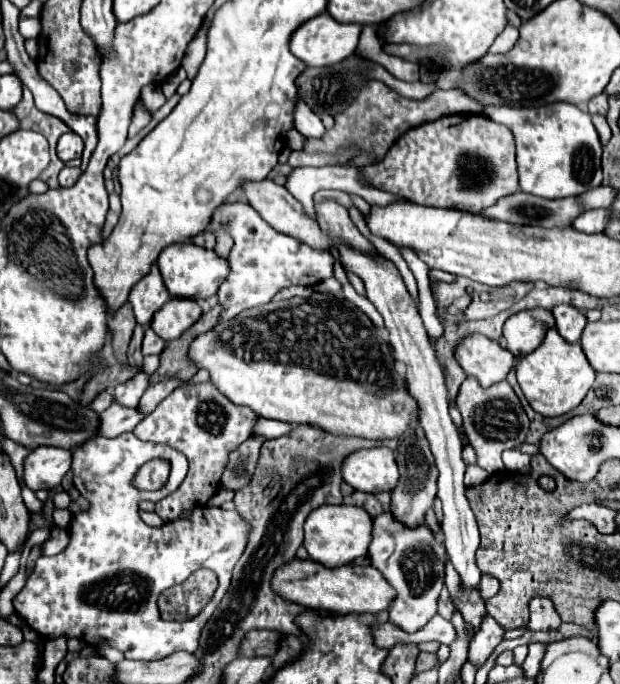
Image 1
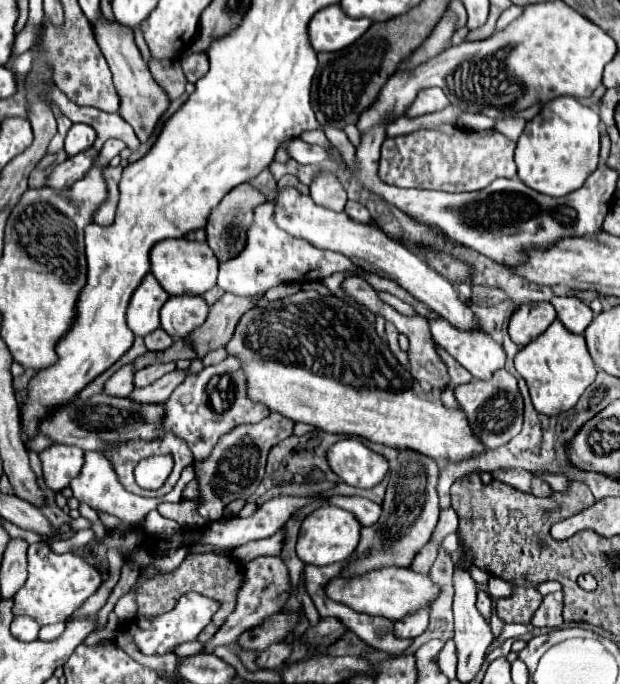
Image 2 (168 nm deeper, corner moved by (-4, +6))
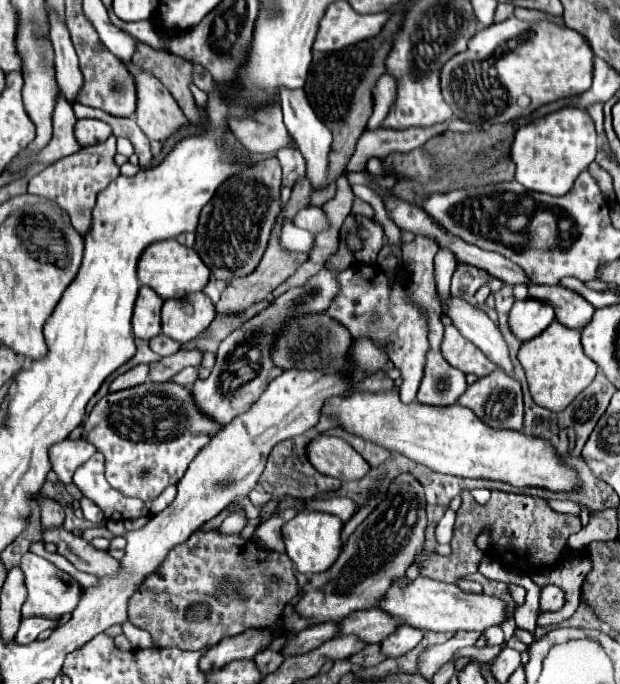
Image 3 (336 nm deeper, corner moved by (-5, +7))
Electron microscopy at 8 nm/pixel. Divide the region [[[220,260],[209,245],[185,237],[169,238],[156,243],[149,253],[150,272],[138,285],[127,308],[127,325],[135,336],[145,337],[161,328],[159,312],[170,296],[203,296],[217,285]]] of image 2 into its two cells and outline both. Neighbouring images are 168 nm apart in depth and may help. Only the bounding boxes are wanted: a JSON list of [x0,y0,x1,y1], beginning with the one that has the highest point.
[[149,237,220,296],[127,273,170,337]]

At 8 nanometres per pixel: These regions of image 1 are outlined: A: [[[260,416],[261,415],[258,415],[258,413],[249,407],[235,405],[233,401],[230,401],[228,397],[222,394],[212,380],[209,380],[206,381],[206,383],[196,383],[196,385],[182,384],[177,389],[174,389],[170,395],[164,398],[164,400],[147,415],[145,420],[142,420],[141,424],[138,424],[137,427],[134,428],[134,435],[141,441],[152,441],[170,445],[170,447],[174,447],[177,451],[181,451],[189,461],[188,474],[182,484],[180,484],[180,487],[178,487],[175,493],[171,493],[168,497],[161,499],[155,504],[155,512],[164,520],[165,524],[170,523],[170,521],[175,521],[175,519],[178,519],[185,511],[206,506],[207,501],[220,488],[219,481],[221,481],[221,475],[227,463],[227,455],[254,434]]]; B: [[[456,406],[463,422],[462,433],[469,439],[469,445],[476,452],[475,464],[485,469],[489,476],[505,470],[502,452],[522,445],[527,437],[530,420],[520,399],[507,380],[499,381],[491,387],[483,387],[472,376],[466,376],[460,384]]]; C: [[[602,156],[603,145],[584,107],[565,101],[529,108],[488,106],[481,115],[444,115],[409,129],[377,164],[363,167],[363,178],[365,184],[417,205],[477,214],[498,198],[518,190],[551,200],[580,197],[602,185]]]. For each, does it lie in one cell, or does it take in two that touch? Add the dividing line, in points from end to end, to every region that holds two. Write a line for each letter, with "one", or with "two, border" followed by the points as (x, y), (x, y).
A: one
B: one
C: two, border (481, 115), (504, 124), (513, 134), (514, 159), (520, 189)

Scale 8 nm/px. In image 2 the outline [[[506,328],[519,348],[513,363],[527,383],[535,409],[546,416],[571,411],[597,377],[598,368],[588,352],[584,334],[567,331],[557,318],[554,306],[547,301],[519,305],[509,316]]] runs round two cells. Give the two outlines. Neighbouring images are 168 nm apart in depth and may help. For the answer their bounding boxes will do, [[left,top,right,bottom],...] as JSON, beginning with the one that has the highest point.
[[507,301,557,350],[513,318,598,416]]

